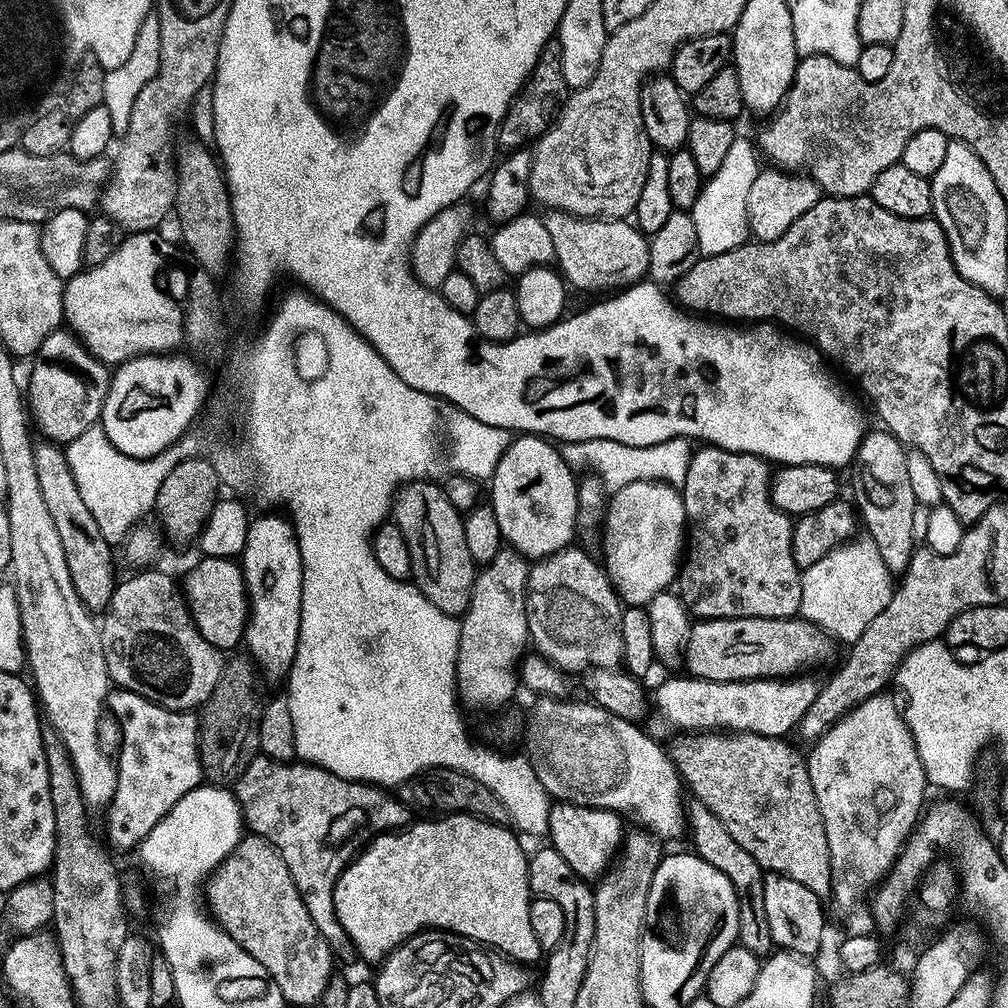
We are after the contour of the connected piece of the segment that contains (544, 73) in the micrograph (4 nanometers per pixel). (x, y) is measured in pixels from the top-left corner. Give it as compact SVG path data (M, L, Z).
M553 38L542 50L534 70L521 86L520 93L510 102L496 135L496 147L501 153L519 152L535 145L559 116L560 109L563 108L565 100L570 95L568 83L562 74L562 62L559 55L560 41Z

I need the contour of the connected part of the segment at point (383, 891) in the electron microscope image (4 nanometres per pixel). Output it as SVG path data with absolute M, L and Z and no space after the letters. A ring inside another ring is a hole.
M444 814L439 818L424 818L421 824L413 823L403 830L381 832L372 837L371 841L360 849L336 880L334 886L334 914L338 914L338 922L342 922L342 930L354 942L357 957L373 966L379 965L385 956L400 947L405 940L413 939L423 928L441 928L441 933L457 932L468 940L477 940L477 945L487 946L499 955L523 966L532 966L536 959L541 959L542 949L538 946L538 938L534 938L534 930L530 926L530 906L534 899L532 889L528 886L528 856L522 845L516 841L517 833L511 827L502 824L492 824L489 820L480 820L477 816L461 816L459 814Z

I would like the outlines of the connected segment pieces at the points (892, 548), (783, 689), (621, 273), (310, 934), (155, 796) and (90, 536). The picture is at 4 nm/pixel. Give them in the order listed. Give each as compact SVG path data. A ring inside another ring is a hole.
M869 431L861 440L854 457L856 468L856 500L859 519L868 527L867 539L878 546L882 562L886 562L888 571L903 574L908 568L913 549L917 542L913 539L913 515L917 504L914 498L914 486L910 486L910 474L906 474L908 452L891 432Z
M684 675L678 680L668 680L657 686L654 708L660 711L661 718L670 727L681 728L679 731L684 734L723 730L784 738L789 735L788 728L795 729L799 725L806 710L810 710L810 702L814 702L820 692L821 681L810 675L730 682L701 680Z
M555 210L545 211L542 219L554 242L555 267L573 289L600 292L612 287L612 290L623 290L647 277L648 240L635 223L624 218L589 218Z
M245 835L236 850L212 871L206 881L206 908L217 926L230 934L230 938L234 938L234 942L238 942L238 946L250 954L250 958L257 960L267 970L289 1005L319 1005L334 975L334 957L322 934L318 934L318 926L314 926L314 918L310 918L306 902L302 902L296 878L290 874L290 870L286 870L286 862L282 862L266 838Z
M113 687L106 701L109 713L120 719L120 732L124 741L120 744L120 760L116 770L116 789L110 805L108 832L112 840L122 847L139 845L146 834L167 812L184 797L185 792L197 787L202 780L200 767L200 741L198 739L198 716L195 711L175 712L158 708L154 702L142 698L125 688Z
M40 442L35 445L35 450L34 466L38 474L38 486L50 510L50 518L54 518L54 526L58 529L58 538L66 554L66 566L70 570L74 590L89 612L103 613L118 583L118 575L116 576L112 569L113 545L108 544L102 536L94 515L90 514L85 502L82 502L74 474L71 473L65 456L65 449L51 442Z

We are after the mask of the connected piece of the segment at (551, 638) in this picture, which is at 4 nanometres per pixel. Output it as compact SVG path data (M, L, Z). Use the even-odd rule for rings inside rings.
M569 546L554 554L537 559L528 570L526 614L531 647L537 655L550 661L561 671L570 673L593 668L617 669L624 659L621 620L622 601L608 579L607 572L592 556L587 556L580 546Z

